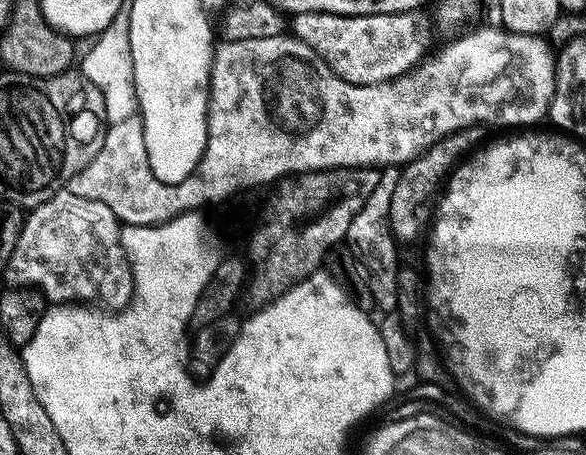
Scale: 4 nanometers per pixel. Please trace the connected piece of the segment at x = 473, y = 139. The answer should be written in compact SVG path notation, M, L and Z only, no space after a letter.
M477 124L450 133L448 137L433 143L433 147L429 147L419 157L413 158L400 168L397 187L393 187L393 199L389 203L391 232L394 233L396 242L411 241L426 225L428 228L437 205L437 198L441 193L441 186L450 178L453 170L460 164L461 158L470 154L484 140L483 129L482 124Z

